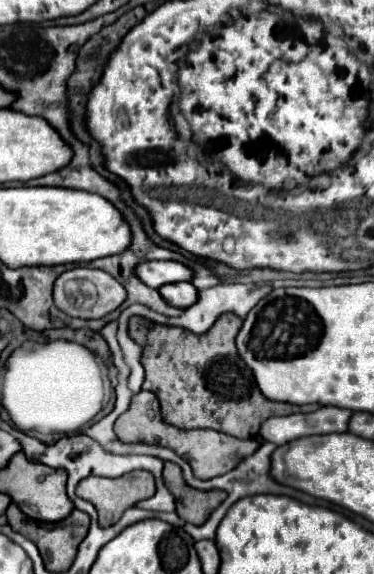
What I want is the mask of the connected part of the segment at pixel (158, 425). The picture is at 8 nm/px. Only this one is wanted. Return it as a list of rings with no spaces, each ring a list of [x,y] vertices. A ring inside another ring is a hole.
[[[147,390],[135,394],[129,410],[117,418],[115,434],[123,442],[147,442],[147,444],[159,444],[175,450],[181,458],[185,458],[191,464],[193,474],[201,480],[209,480],[233,470],[243,458],[255,454],[255,450],[261,446],[257,440],[239,440],[235,436],[217,430],[181,430],[171,424],[165,424],[157,396]]]

